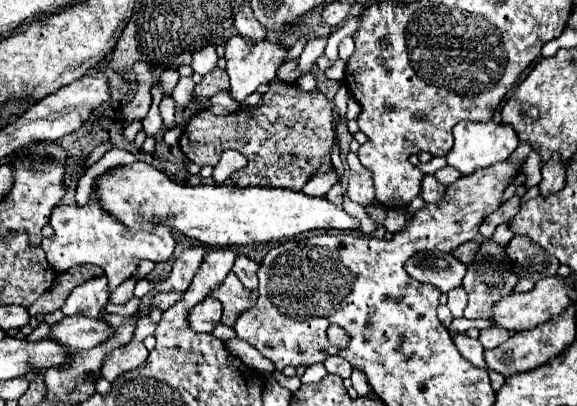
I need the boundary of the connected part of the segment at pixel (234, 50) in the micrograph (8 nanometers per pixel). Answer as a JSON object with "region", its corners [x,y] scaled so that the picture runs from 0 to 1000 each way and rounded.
{"region":[[[419,86],[402,91],[392,106],[392,135],[388,135],[392,140],[392,180],[399,190],[399,234],[419,254],[433,229],[444,224],[447,209],[468,204],[478,190],[478,170],[489,160],[489,150],[496,150],[496,135],[499,135],[499,121],[468,96],[437,106],[437,101],[423,96]]]}

